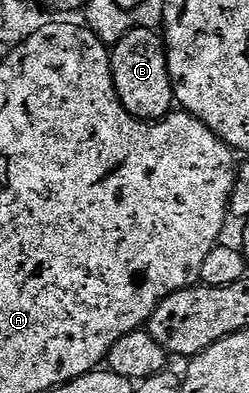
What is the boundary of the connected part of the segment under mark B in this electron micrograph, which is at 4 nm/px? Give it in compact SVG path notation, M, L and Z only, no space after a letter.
M134 27L111 49L110 67L117 95L125 110L142 122L159 122L171 113L175 103L174 87L165 52L165 41L155 30Z

